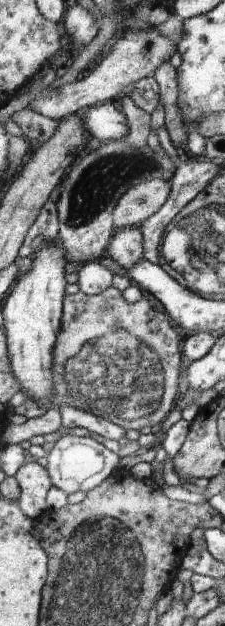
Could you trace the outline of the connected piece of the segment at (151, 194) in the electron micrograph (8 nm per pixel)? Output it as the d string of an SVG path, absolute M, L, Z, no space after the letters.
M149 178L141 182L129 182L129 189L123 195L122 199L116 205L114 217L116 230L125 229L125 227L141 226L147 219L150 219L161 207L168 203L171 197L172 183L164 180L163 178Z

